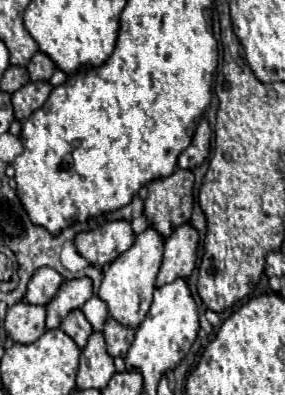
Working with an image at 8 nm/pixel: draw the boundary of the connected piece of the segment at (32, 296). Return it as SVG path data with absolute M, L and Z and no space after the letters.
M41 266L35 270L35 274L31 276L29 284L27 284L27 294L25 294L25 300L29 304L47 304L55 292L59 290L59 286L63 284L63 276L49 268L49 266Z

